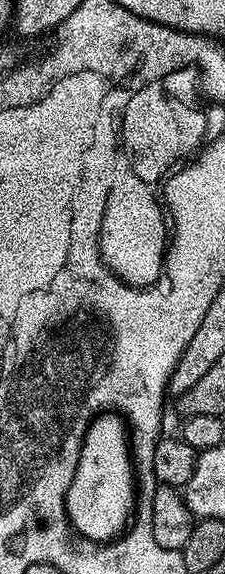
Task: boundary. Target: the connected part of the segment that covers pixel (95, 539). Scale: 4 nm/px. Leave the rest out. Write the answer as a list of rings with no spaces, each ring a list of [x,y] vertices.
[[[108,405],[99,407],[93,417],[85,421],[79,431],[83,435],[77,444],[74,464],[68,471],[66,492],[61,494],[61,507],[69,516],[70,528],[75,531],[77,541],[88,547],[115,546],[123,538],[128,538],[138,520],[141,508],[147,503],[147,481],[136,468],[137,454],[131,439],[131,422],[119,410]]]

